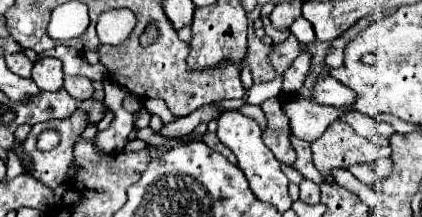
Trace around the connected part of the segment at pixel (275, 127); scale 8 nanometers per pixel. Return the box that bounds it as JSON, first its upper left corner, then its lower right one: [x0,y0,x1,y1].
[261,98,295,165]

